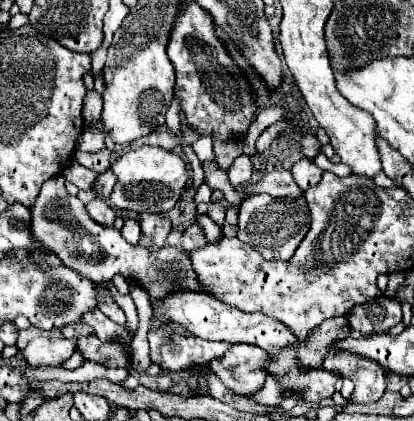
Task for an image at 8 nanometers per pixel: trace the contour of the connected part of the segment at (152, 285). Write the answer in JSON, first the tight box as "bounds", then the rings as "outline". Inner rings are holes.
{"bounds":[29,175,207,301],"outline":[[[63,175],[53,177],[53,181],[45,181],[45,185],[41,187],[35,205],[31,207],[29,231],[47,253],[57,255],[63,261],[63,265],[79,271],[83,277],[95,283],[107,283],[117,273],[121,273],[125,279],[135,279],[139,285],[143,285],[151,301],[159,301],[173,289],[191,289],[207,293],[197,283],[189,257],[183,249],[161,247],[157,251],[149,251],[141,245],[129,245],[117,229],[103,227],[89,217],[85,205],[77,197],[71,197],[67,193]]]}

